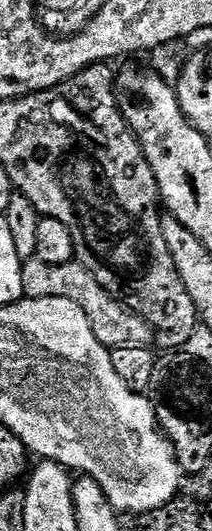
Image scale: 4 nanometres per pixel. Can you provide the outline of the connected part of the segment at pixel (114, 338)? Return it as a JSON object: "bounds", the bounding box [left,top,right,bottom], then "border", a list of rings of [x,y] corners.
{"bounds":[22,258,156,348],"border":[[[36,258],[25,261],[22,265],[22,294],[25,299],[32,298],[68,298],[84,310],[92,326],[92,334],[105,348],[150,348],[155,343],[156,333],[150,323],[137,316],[131,308],[126,308],[114,296],[104,291],[100,282],[92,278],[88,269],[80,263],[71,262],[52,266]]]}

